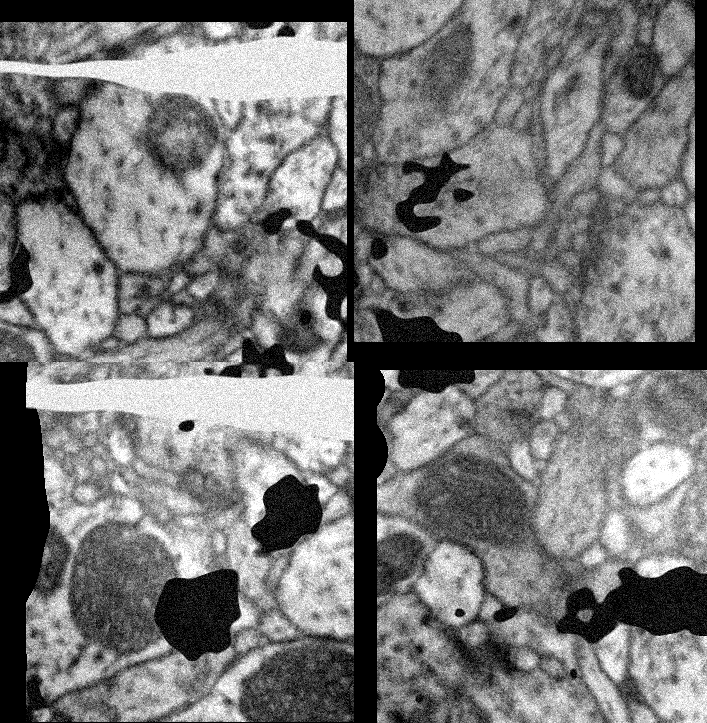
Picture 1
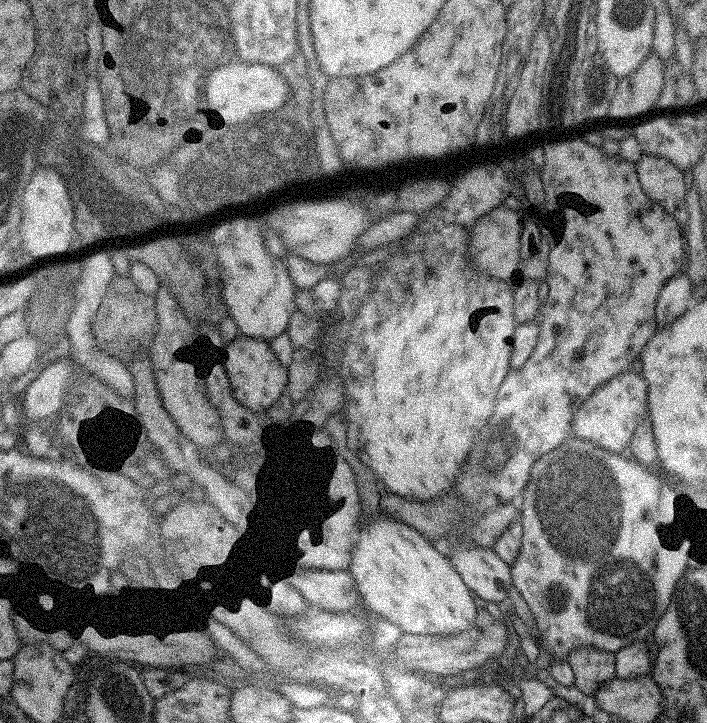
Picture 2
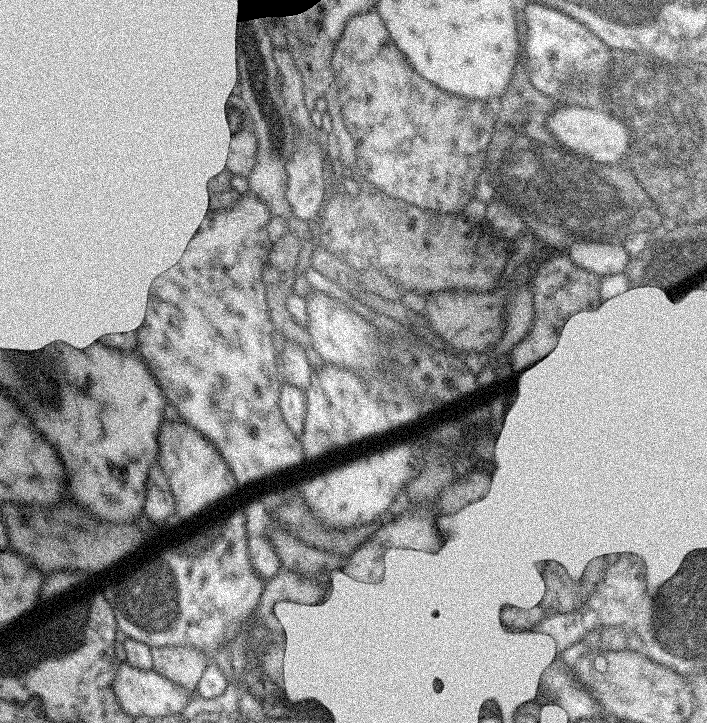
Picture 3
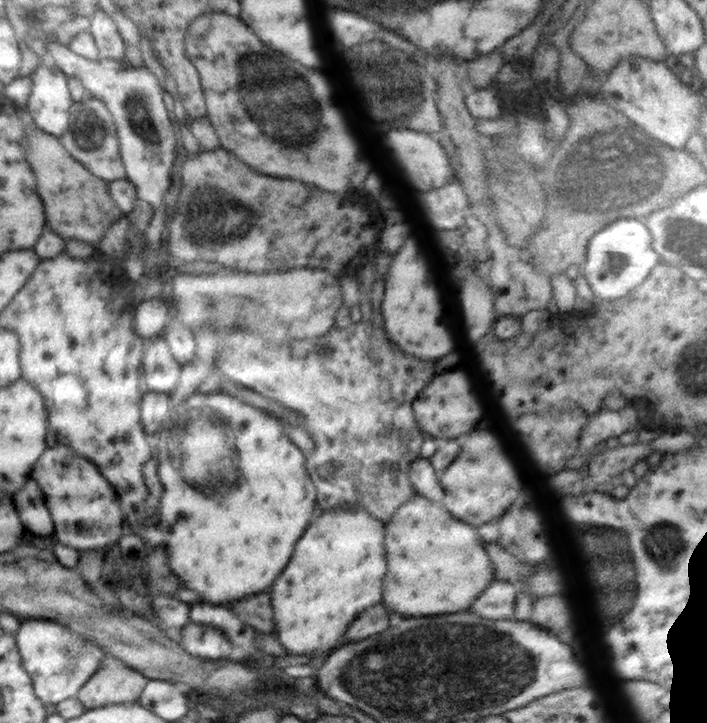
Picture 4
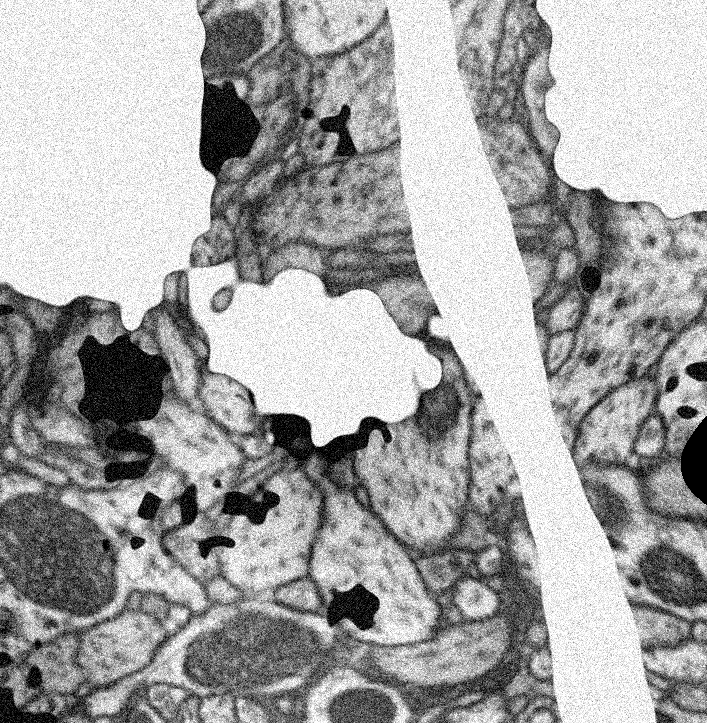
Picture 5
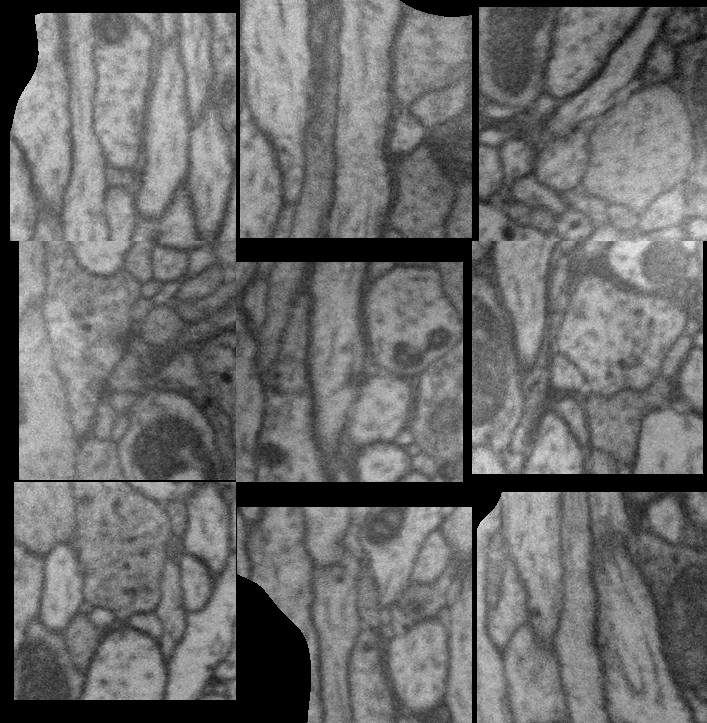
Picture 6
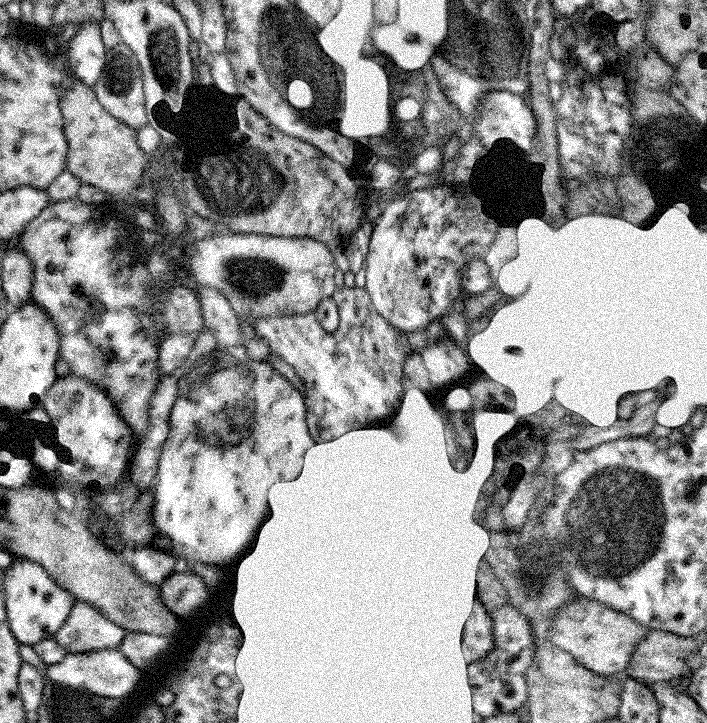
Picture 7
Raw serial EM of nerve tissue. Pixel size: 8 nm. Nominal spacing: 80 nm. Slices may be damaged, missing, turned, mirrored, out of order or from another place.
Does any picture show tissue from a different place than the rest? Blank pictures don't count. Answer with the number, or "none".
6

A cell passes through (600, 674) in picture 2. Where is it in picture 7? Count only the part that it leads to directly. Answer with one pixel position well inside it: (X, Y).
(86, 629)

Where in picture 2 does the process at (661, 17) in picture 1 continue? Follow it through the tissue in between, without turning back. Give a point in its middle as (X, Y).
(624, 17)

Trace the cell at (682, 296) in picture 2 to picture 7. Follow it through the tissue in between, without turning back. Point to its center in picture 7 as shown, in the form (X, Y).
(17, 271)

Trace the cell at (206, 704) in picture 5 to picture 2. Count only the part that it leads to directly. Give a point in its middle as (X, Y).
(259, 710)

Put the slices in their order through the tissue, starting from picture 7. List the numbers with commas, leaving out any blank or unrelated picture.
7, 4, 1, 5, 3, 2

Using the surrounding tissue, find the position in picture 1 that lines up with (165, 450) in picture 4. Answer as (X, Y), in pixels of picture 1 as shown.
(215, 140)

